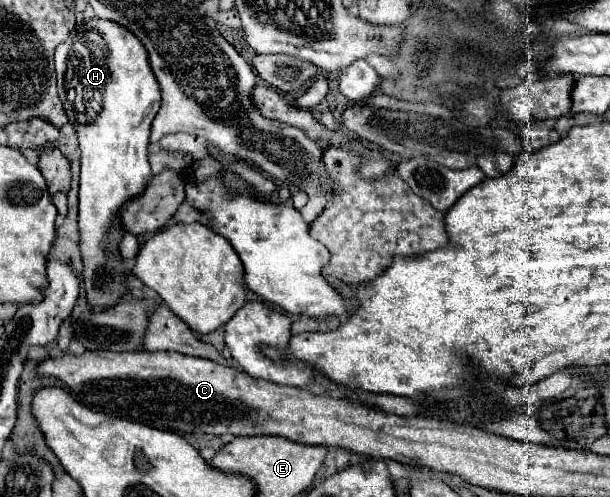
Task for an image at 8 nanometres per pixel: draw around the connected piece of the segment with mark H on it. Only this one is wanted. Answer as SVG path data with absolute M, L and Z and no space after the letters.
M91 18L85 26L87 30L73 30L71 38L55 50L55 70L57 70L57 92L67 112L69 122L73 124L79 150L81 150L81 182L79 182L79 250L83 260L83 284L87 290L87 304L93 312L105 312L129 294L127 278L129 270L123 264L119 244L125 236L121 222L121 206L137 196L141 196L151 178L149 166L149 128L159 110L161 94L151 66L147 62L147 52L143 44L123 26L115 22L101 22Z

